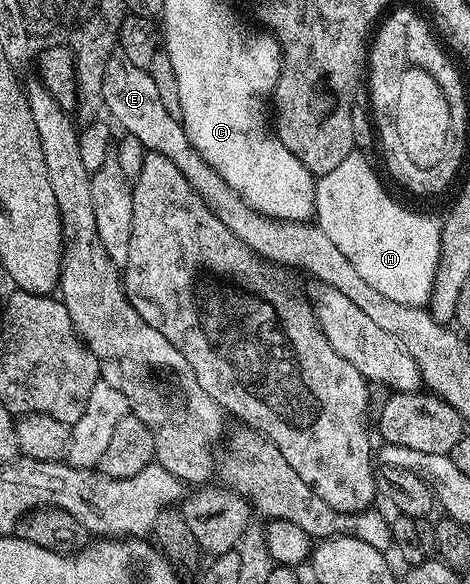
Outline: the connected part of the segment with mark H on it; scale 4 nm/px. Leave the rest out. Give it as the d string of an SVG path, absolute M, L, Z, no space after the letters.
M356 149L351 150L349 156L341 164L337 164L332 172L320 175L316 179L316 225L319 225L325 236L348 257L350 264L360 274L361 280L366 281L371 288L397 303L424 307L430 301L436 268L439 266L442 223L438 219L435 221L425 214L413 212L399 204L386 192L372 161L363 160L361 156L357 156Z

